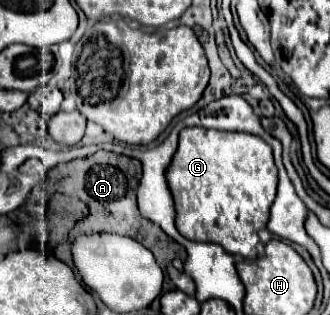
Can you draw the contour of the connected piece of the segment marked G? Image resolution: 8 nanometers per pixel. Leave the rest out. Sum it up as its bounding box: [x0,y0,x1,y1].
[167,127,277,259]

